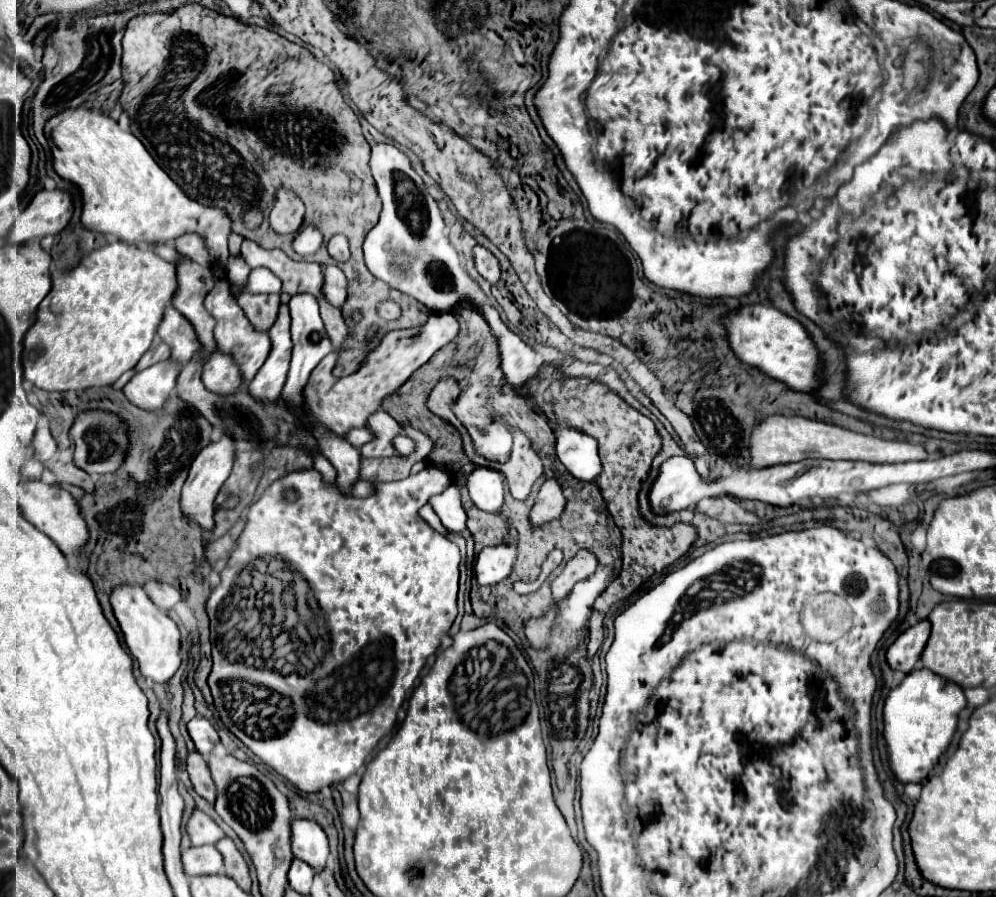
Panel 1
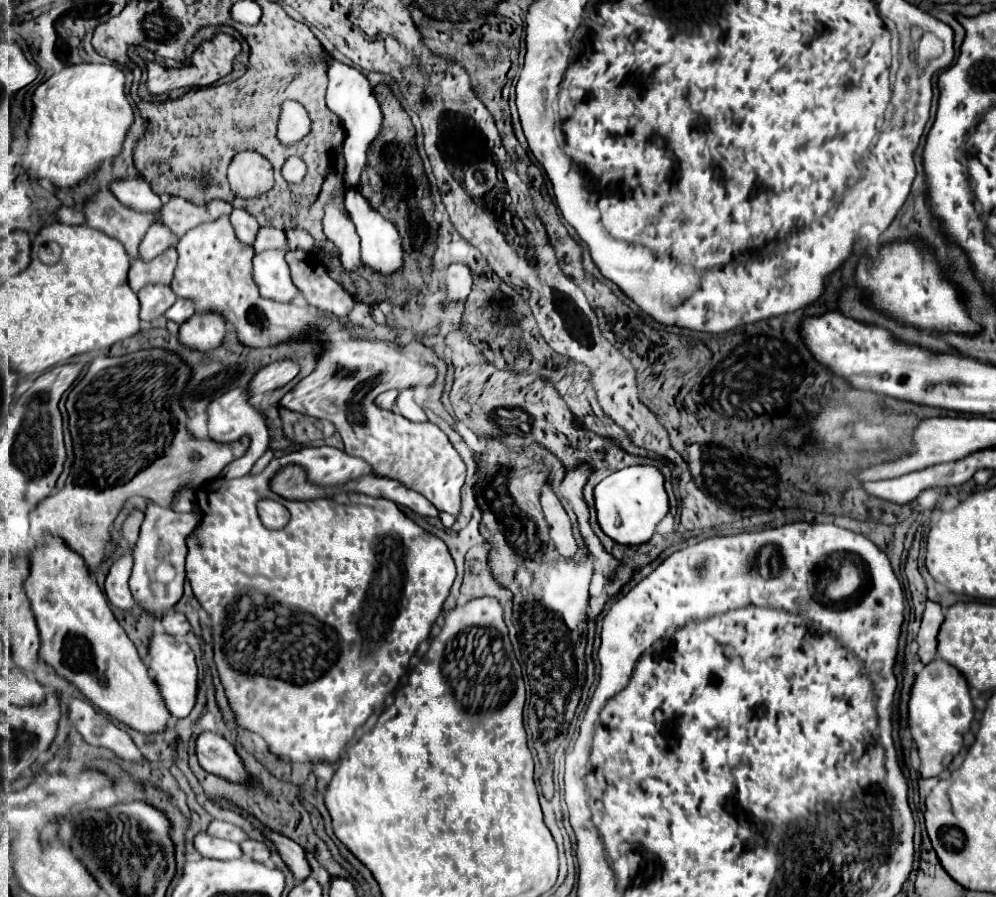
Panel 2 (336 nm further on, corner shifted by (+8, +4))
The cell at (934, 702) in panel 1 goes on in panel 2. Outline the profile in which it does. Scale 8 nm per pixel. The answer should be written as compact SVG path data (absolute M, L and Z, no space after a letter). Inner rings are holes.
M940 657L924 665L916 675L908 701L908 727L920 755L920 775L938 777L962 749L964 733L970 729L974 705L966 679Z

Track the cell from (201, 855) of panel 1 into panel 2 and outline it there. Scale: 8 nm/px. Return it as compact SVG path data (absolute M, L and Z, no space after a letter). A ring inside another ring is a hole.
M200 831L196 837L194 837L194 847L196 851L208 859L238 859L242 857L240 853L240 845L232 843L232 841L224 841L224 839L218 839L218 837L210 837L208 833Z

